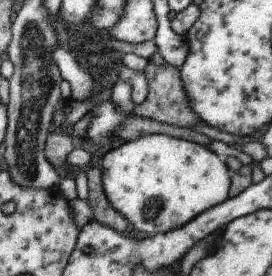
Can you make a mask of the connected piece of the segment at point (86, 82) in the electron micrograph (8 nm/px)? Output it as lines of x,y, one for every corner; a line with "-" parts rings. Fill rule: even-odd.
57,40
52,57
60,72
60,77
66,85
70,86
70,96
73,96
71,100
77,102
88,100
96,88
96,78
89,71
78,67
78,64
74,63
73,54
71,52
67,54
58,45

